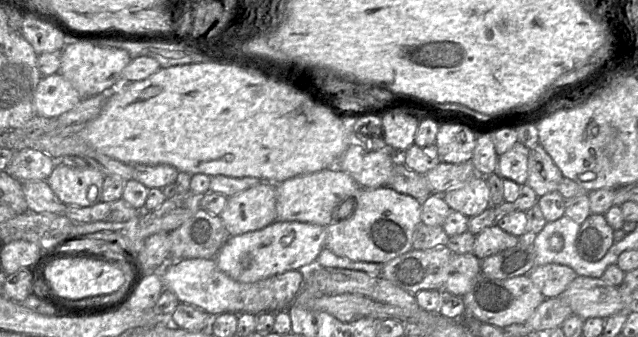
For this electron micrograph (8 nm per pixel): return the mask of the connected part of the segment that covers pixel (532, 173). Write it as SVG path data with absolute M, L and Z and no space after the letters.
M540 144L530 149L527 185L538 197L557 191L563 177L561 170Z

